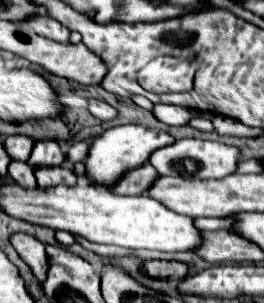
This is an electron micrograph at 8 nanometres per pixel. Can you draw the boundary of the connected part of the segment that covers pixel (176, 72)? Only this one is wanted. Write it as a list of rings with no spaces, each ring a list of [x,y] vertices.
[[[156,57],[140,73],[138,83],[152,93],[190,91],[194,65],[176,57]]]

